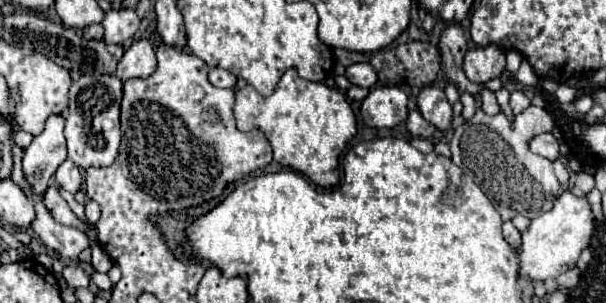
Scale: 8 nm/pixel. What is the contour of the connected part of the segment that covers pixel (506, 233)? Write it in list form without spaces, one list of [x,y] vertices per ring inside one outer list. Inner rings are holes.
[[[512,221],[502,223],[502,234],[509,245],[517,250],[521,244],[521,233],[515,228]]]

